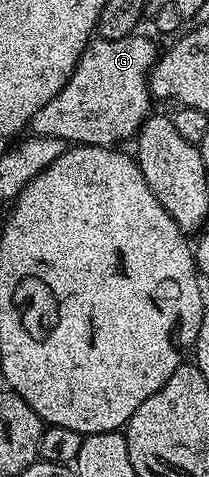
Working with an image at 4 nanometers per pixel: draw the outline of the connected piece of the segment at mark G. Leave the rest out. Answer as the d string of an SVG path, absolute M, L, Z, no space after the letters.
M134 35L123 39L97 37L90 41L77 66L74 67L69 81L34 115L31 122L32 132L38 137L58 137L73 145L113 147L121 143L117 141L125 141L128 137L130 140L141 128L146 117L150 116L149 71L159 56L159 49L156 49L147 38L141 36Z

